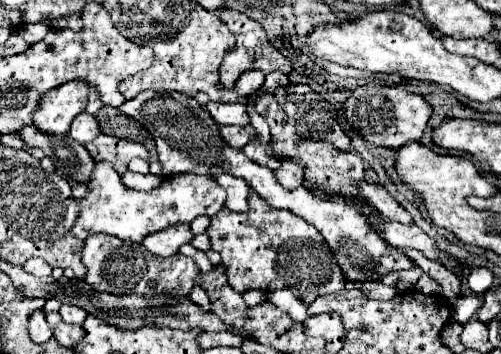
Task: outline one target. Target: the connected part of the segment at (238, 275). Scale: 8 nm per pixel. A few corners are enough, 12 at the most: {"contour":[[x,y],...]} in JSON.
{"contour":[[222,207],[206,229],[238,293],[344,289],[332,249],[294,213]]}

